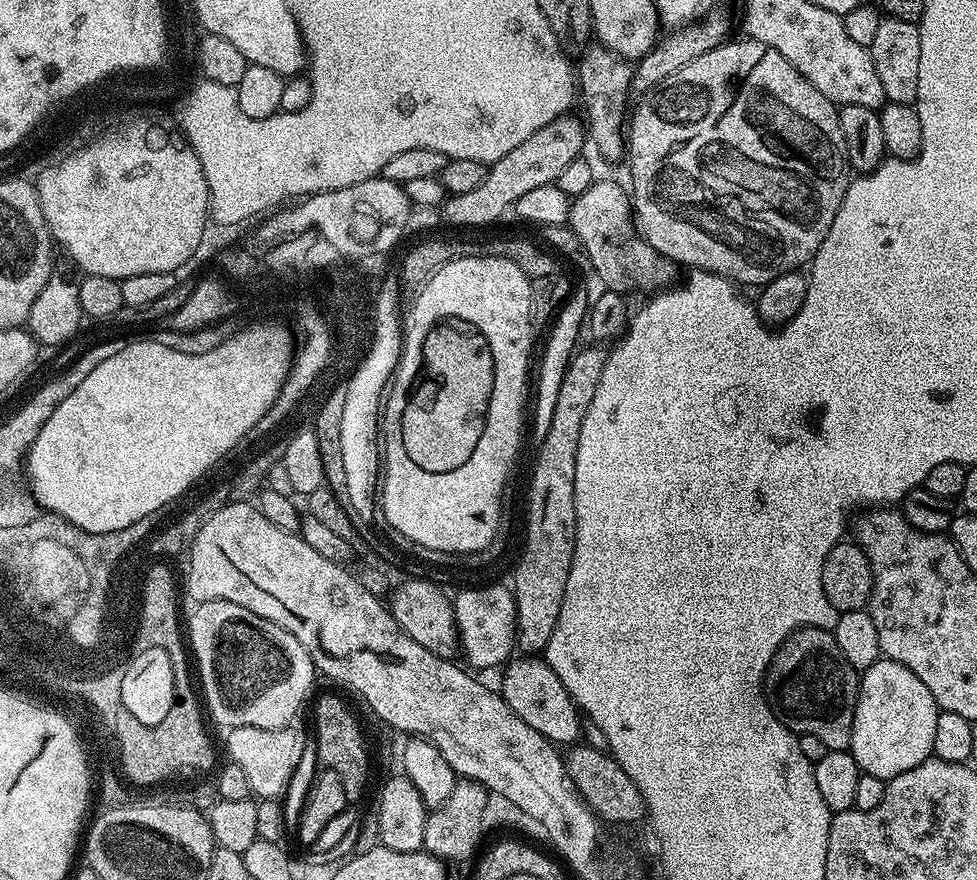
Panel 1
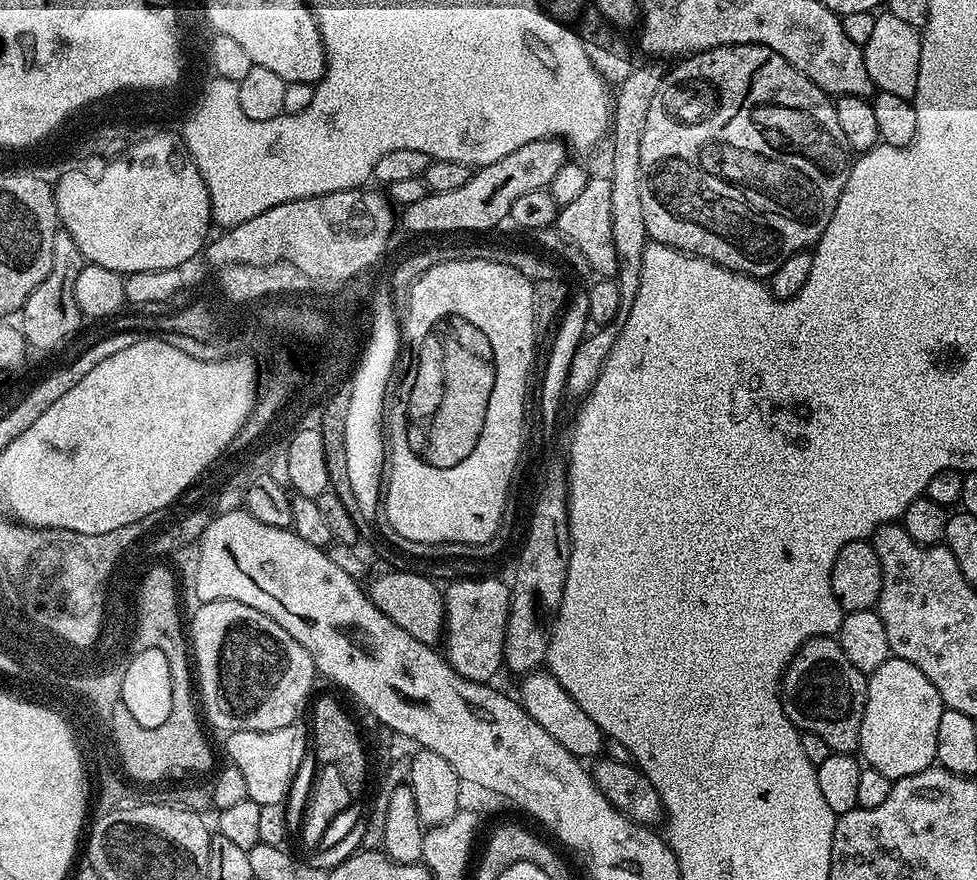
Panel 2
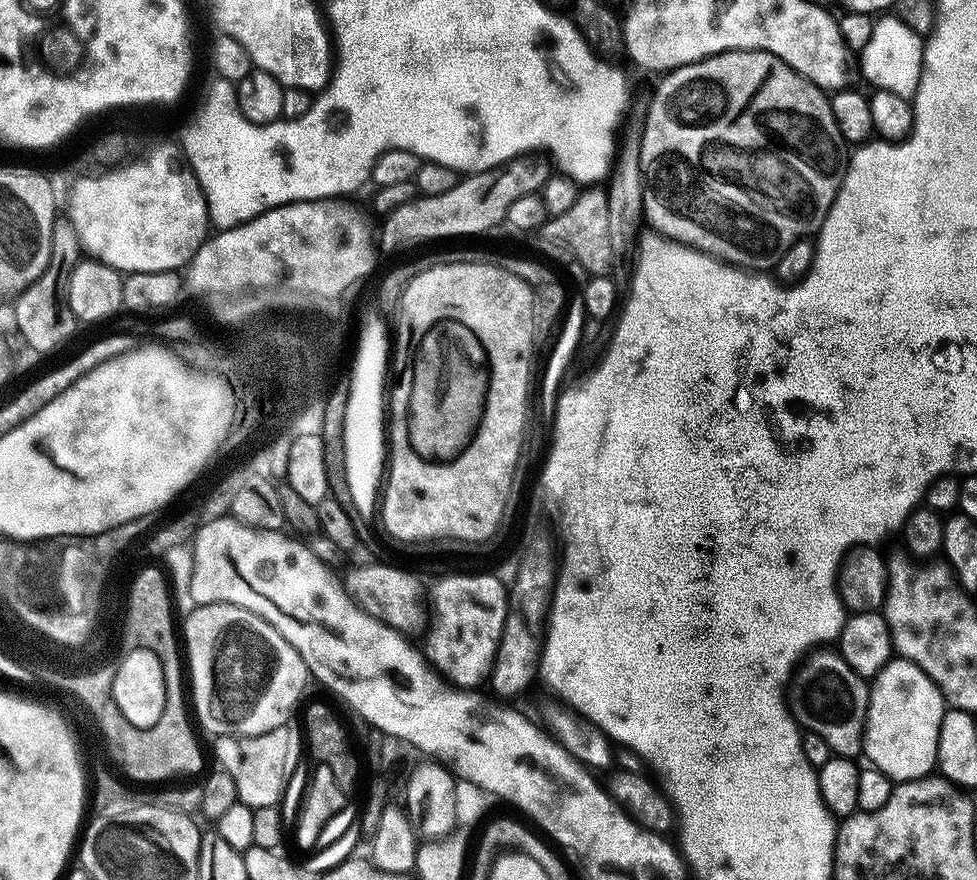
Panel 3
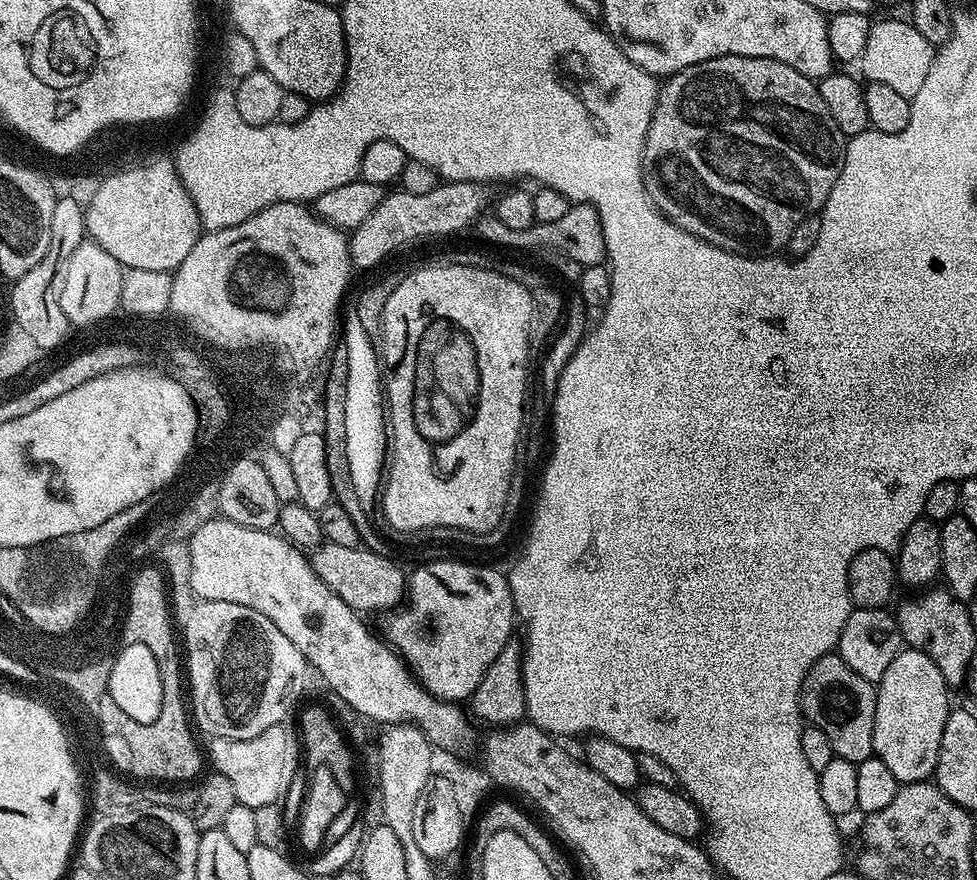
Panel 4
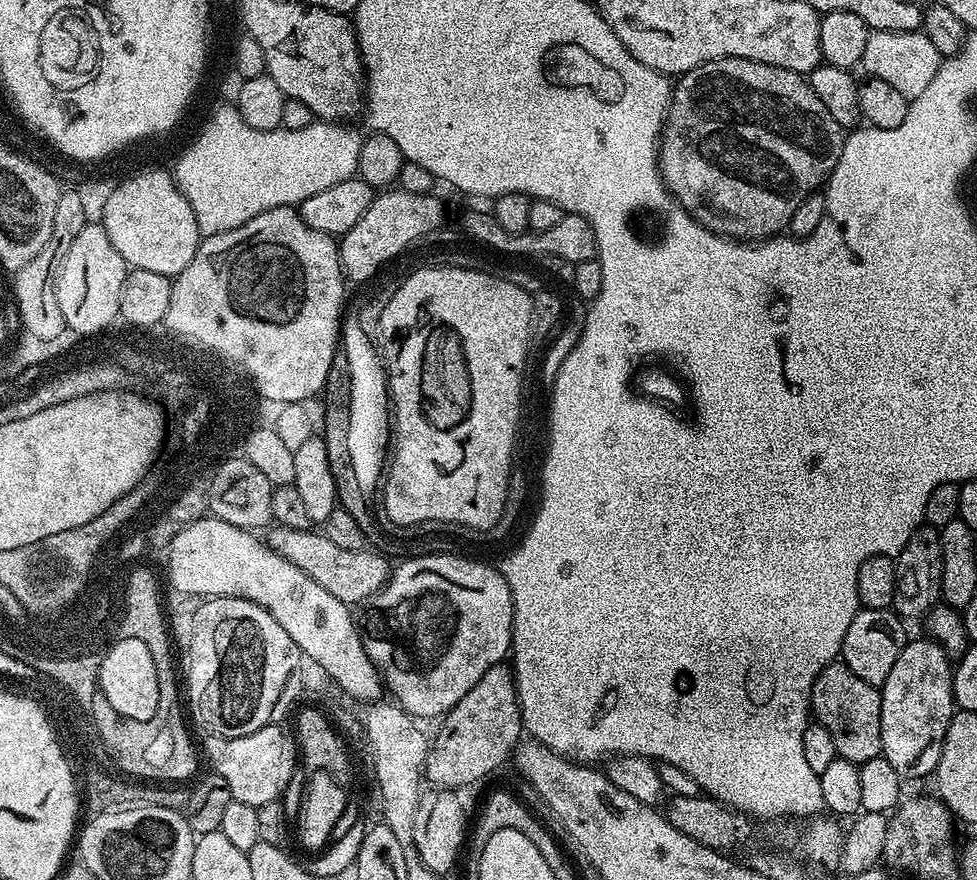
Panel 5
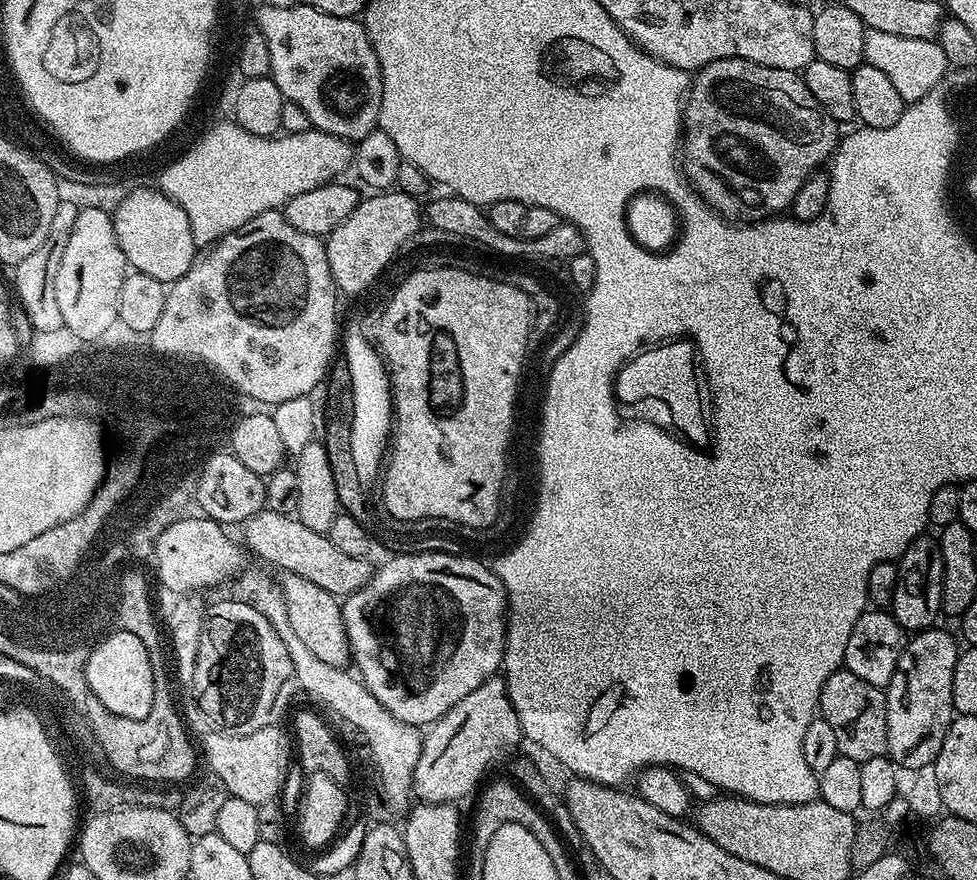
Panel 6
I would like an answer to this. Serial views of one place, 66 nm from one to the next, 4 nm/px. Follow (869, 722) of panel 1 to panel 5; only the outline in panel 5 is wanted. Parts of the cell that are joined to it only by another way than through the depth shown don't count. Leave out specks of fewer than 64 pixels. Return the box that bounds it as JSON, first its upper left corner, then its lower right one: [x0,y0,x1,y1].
[880,638,954,780]

